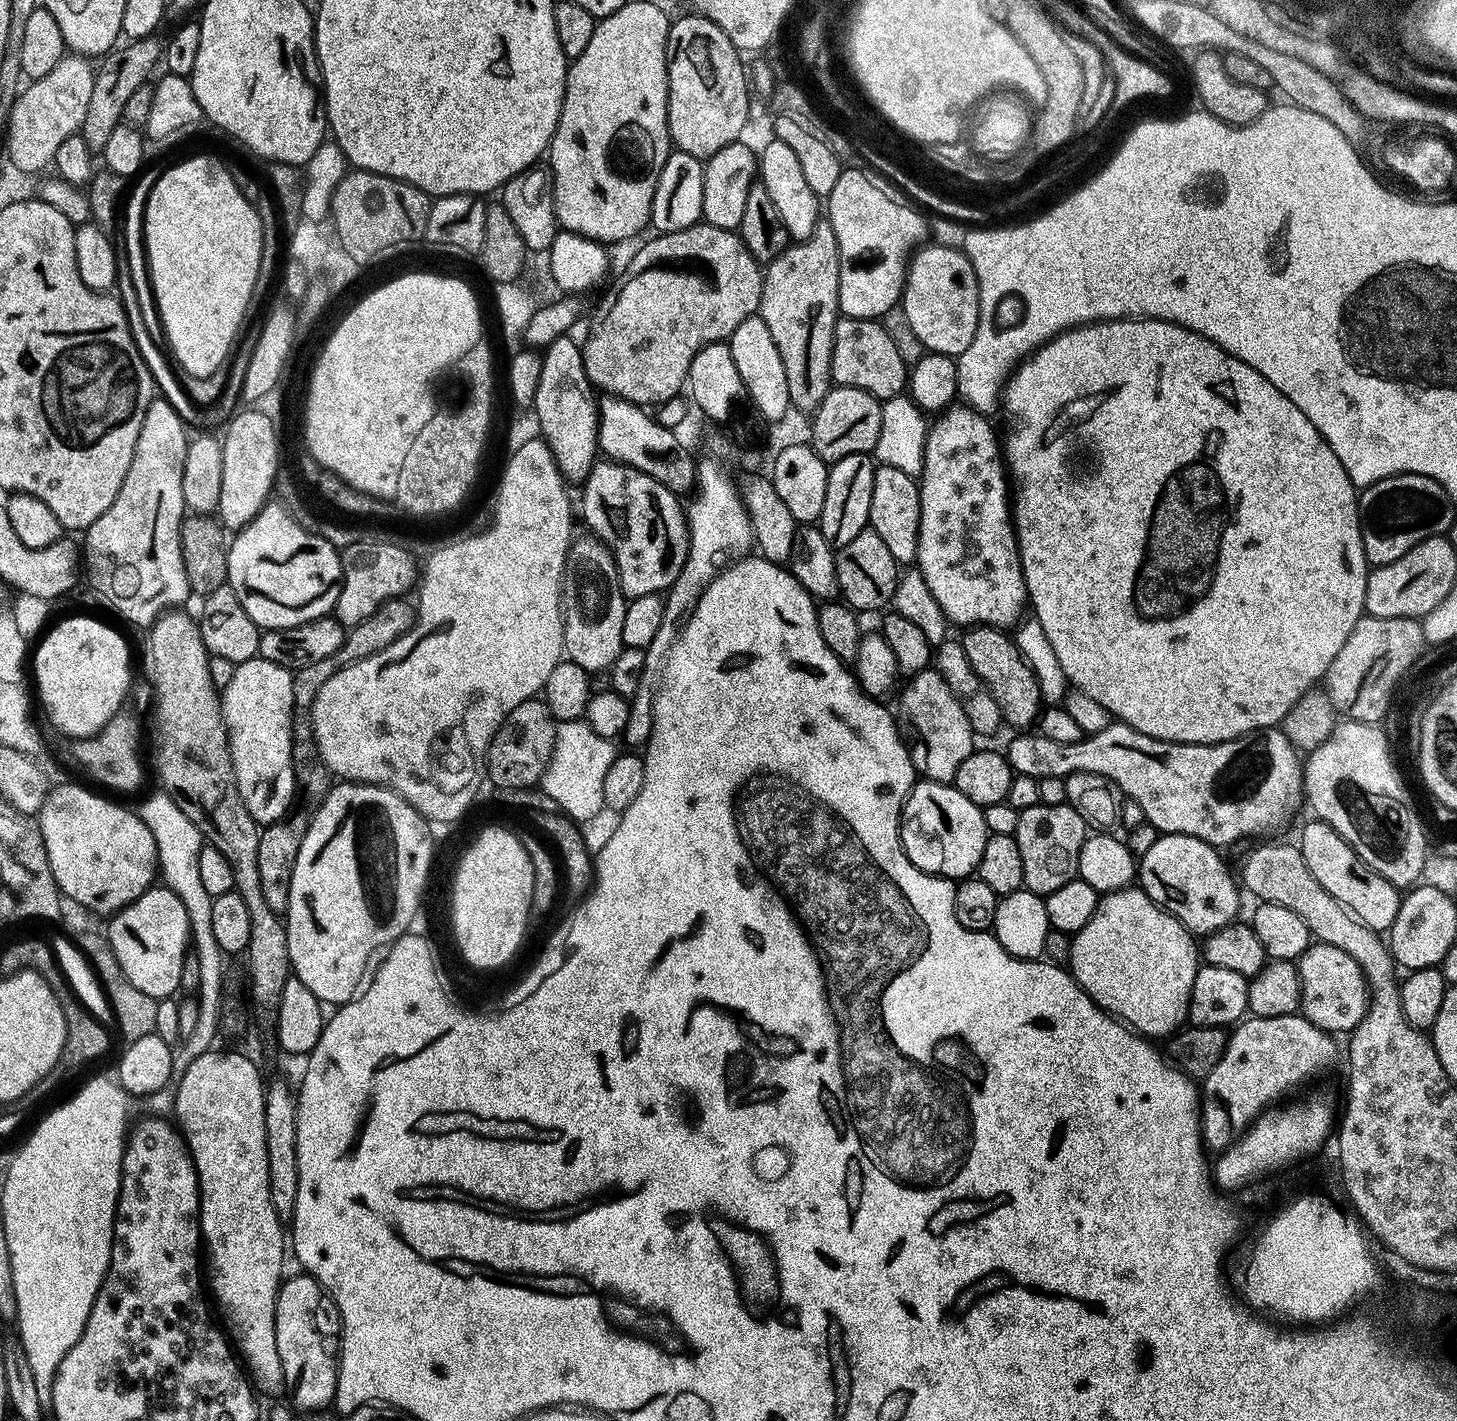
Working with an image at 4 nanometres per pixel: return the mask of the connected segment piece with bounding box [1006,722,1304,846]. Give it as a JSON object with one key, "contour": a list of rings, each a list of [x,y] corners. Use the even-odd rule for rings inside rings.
{"contour":[[[1109,722],[1102,730],[1085,735],[1084,739],[1073,744],[1054,742],[1054,738],[1032,730],[1016,735],[1018,736],[1006,747],[1013,773],[1028,775],[1036,781],[1051,776],[1067,778],[1075,772],[1102,774],[1114,781],[1129,801],[1133,800],[1140,807],[1140,812],[1144,815],[1141,817],[1147,823],[1153,824],[1157,833],[1186,834],[1205,840],[1213,846],[1232,844],[1236,836],[1254,835],[1256,816],[1268,824],[1274,823],[1283,812],[1288,812],[1295,806],[1296,795],[1299,797],[1304,787],[1301,757],[1286,738],[1284,731],[1276,726],[1263,729],[1264,765],[1261,768],[1261,737],[1256,734],[1242,736],[1238,740],[1223,740],[1220,744],[1179,744],[1173,740],[1159,740],[1147,736],[1123,722]]]}

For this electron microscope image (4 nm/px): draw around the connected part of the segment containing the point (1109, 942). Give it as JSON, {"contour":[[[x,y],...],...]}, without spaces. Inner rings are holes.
{"contour":[[[1129,886],[1101,895],[1090,922],[1071,937],[1071,942],[1068,964],[1072,977],[1109,1016],[1116,1017],[1145,1038],[1171,1037],[1185,1023],[1194,978],[1202,966],[1198,940],[1186,926],[1182,926],[1182,922],[1178,922],[1178,918],[1158,907],[1143,888]]]}

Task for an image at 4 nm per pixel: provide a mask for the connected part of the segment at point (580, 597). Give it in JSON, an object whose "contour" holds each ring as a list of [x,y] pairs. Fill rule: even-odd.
{"contour":[[[591,534],[577,535],[572,544],[568,547],[568,557],[564,559],[564,581],[560,583],[560,610],[564,613],[564,651],[567,659],[573,664],[582,666],[590,674],[603,673],[611,669],[614,661],[618,659],[621,652],[624,651],[624,642],[622,640],[622,622],[626,622],[626,610],[628,609],[628,600],[623,590],[620,588],[620,575],[616,572],[616,559],[612,556],[612,550],[607,544],[597,540]]]}

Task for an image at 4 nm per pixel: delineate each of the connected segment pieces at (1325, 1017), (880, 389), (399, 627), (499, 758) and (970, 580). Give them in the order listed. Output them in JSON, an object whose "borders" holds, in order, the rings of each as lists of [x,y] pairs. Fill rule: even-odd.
{"borders":[[[[1312,942],[1300,956],[1296,972],[1300,976],[1299,1015],[1305,1016],[1314,1026],[1329,1034],[1352,1033],[1368,1012],[1370,995],[1358,962],[1350,958],[1346,950],[1338,950],[1338,946]]],[[[841,315],[834,330],[834,350],[832,351],[832,383],[841,388],[866,390],[881,402],[905,391],[909,365],[904,365],[904,356],[896,345],[896,340],[883,328],[879,319],[863,320]]],[[[404,598],[387,600],[381,608],[374,610],[374,614],[370,614],[370,618],[366,618],[360,624],[355,624],[353,628],[347,629],[343,646],[329,660],[313,660],[305,663],[305,668],[300,673],[297,671],[294,676],[299,703],[304,706],[311,705],[321,686],[341,668],[357,664],[358,661],[380,652],[386,646],[393,644],[398,637],[408,633],[412,625],[416,623],[416,609],[409,601],[408,604],[406,601],[407,599]]],[[[533,698],[520,705],[505,720],[504,725],[497,730],[496,736],[492,740],[492,749],[488,752],[487,779],[489,781],[493,780],[493,785],[496,788],[530,788],[539,785],[544,771],[551,761],[551,756],[555,752],[557,727],[558,721],[556,716],[548,709],[547,703],[543,699]]],[[[956,407],[945,408],[927,429],[923,468],[918,475],[920,529],[914,564],[926,580],[926,586],[930,586],[930,594],[934,594],[934,602],[938,602],[949,625],[961,624],[964,630],[975,625],[1008,630],[1021,623],[1028,604],[1028,591],[1020,566],[1020,552],[1016,549],[1016,532],[1010,511],[1010,480],[991,422],[979,416],[975,407]]]]}

